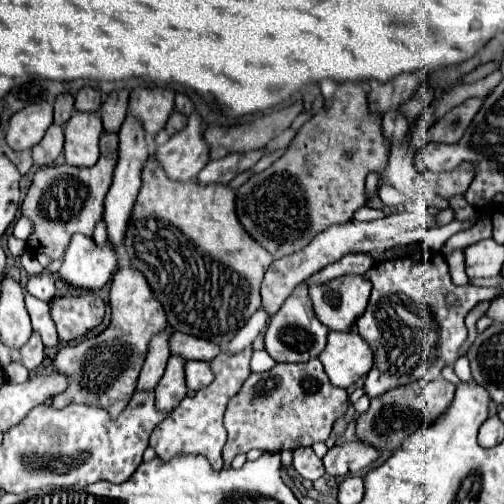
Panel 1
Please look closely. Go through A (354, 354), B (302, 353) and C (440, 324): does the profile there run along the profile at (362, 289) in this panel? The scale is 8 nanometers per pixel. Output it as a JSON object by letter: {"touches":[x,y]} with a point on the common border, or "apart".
{"A":{"touches":[340,331]},"B":{"touches":[314,311]},"C":{"touches":[368,298]}}

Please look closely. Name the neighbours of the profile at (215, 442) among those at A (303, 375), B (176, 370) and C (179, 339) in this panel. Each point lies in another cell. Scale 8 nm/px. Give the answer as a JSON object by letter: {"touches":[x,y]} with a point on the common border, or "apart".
{"A":{"touches":[223,418]},"B":{"touches":[178,405]},"C":{"touches":[214,356]}}

